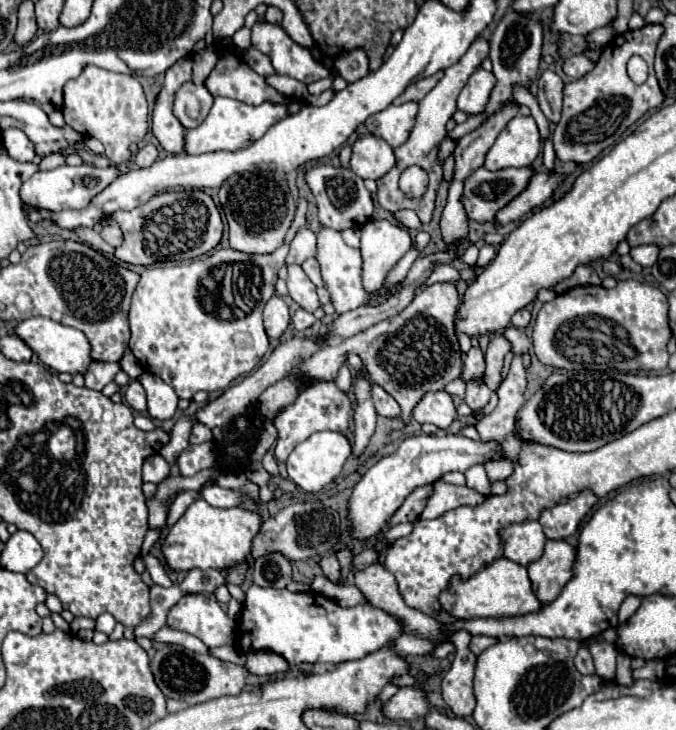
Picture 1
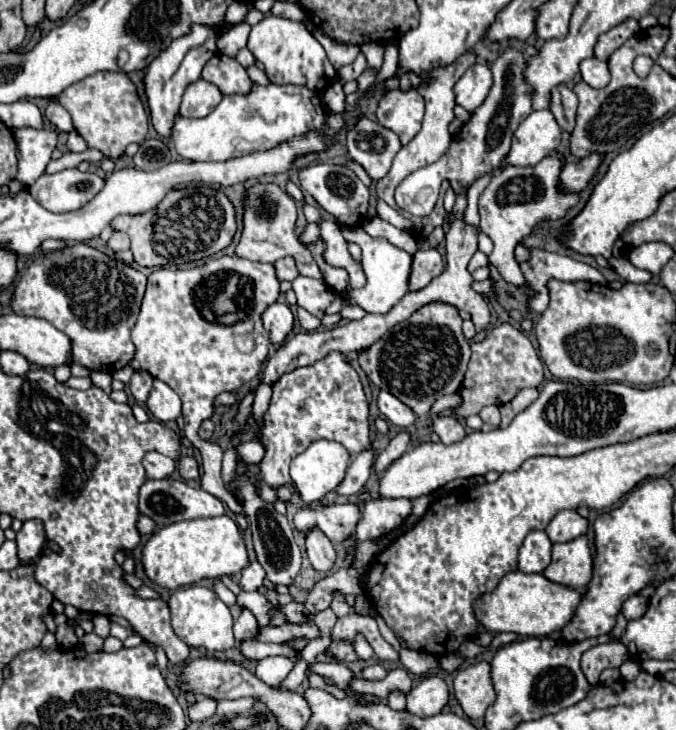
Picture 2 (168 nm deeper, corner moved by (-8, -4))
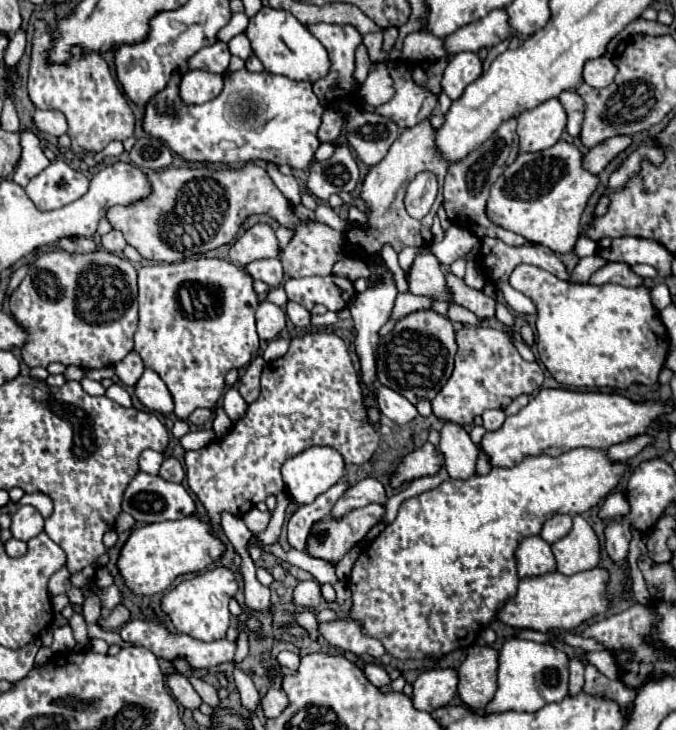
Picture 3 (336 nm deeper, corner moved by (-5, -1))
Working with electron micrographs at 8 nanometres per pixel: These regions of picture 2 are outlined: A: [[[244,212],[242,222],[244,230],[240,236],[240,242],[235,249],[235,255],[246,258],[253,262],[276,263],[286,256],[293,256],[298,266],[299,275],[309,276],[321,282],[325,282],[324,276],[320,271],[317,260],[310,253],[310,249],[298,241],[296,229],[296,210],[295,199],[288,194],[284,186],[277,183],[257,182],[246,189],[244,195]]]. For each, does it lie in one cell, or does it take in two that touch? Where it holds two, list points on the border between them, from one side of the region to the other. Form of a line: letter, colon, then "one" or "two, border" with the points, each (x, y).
A: one

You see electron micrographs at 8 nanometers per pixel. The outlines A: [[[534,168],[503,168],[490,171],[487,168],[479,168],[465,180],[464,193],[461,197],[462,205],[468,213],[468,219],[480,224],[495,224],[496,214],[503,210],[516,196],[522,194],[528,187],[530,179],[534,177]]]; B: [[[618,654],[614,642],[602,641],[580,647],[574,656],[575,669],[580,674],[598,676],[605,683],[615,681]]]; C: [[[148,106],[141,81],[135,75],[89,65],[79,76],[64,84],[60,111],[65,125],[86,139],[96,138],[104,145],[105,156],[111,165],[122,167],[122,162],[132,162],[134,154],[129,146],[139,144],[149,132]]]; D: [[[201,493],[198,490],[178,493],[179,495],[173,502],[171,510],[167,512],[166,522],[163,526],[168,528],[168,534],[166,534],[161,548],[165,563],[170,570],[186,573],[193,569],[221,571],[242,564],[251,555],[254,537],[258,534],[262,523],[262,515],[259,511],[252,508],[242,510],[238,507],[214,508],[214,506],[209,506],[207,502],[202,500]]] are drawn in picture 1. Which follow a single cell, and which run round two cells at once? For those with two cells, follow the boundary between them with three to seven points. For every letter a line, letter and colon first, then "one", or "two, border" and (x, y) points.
A: one
B: two, border (587, 646), (593, 661), (595, 674)
C: one
D: two, border (200, 498), (196, 499), (168, 529)

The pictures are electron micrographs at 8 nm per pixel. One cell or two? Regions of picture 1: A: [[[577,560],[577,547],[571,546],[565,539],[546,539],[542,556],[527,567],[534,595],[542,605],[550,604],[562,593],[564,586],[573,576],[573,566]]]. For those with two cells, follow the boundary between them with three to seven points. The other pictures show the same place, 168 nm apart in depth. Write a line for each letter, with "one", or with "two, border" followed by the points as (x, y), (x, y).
A: one

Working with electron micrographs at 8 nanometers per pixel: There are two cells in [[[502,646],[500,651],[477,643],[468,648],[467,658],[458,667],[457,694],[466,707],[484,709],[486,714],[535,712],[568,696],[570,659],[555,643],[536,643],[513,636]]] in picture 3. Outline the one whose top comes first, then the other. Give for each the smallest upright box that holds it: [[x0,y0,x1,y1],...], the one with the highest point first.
[[486,636,570,714],[458,645,498,709]]

